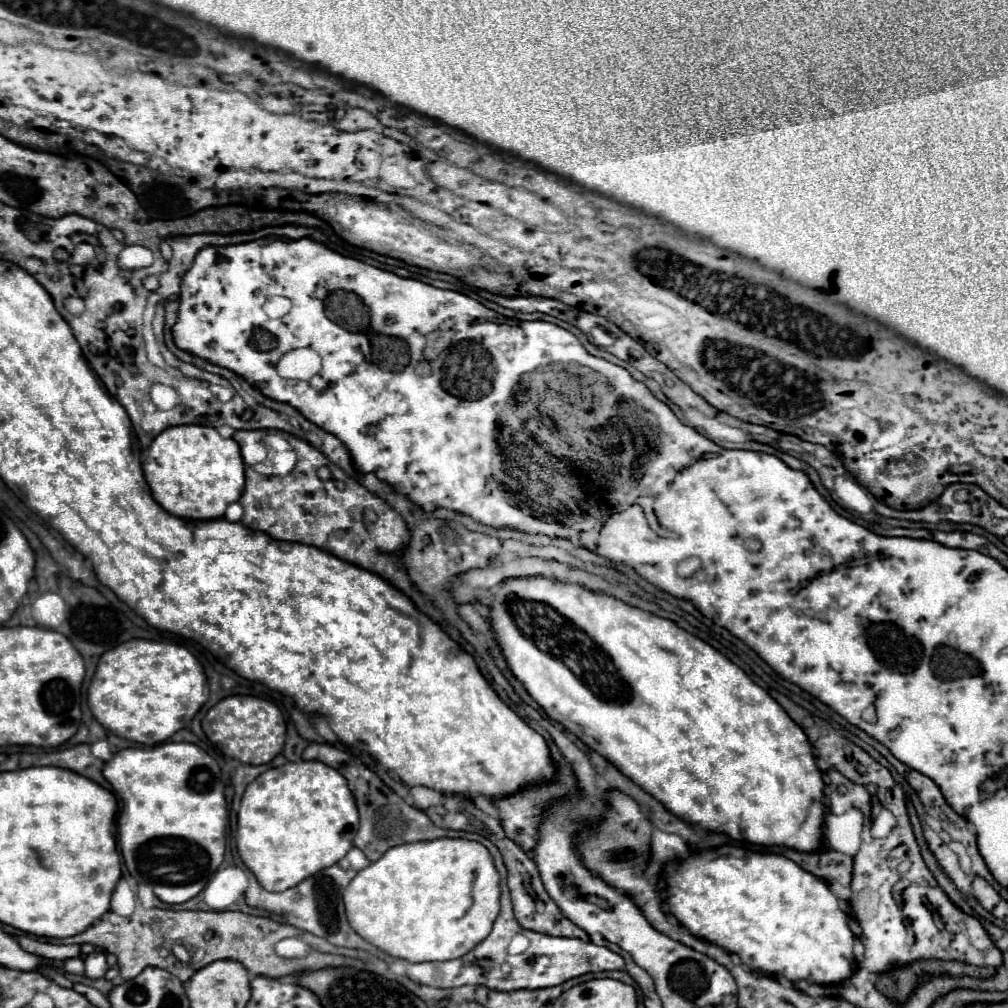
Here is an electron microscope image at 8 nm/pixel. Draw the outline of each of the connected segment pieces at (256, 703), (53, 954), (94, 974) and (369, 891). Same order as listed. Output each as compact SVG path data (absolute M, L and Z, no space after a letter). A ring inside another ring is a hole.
M228 696L220 700L204 716L202 730L208 736L208 740L222 750L222 754L254 766L268 764L270 760L274 760L282 752L286 740L286 722L280 708L256 696ZM276 716L278 722L264 722L264 718L276 720Z
M18 936L16 942L20 944L22 950L36 954L44 960L52 960L52 962L64 962L68 958L76 958L80 956L80 946L78 944L70 944L70 946L58 946L58 944L48 944L48 942L40 942L34 940L30 936Z
M92 952L92 954L88 954L88 958L84 960L84 964L86 964L84 974L86 974L88 978L104 978L104 974L106 974L106 970L108 970L104 952Z
M438 838L400 844L354 876L344 890L344 906L354 932L394 958L408 962L454 960L468 954L490 934L500 912L500 874L488 848L474 840Z

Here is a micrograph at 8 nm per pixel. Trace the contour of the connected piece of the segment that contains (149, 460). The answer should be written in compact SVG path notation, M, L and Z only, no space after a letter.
M182 424L160 432L144 456L144 478L150 484L154 500L170 514L190 520L222 518L228 504L238 502L244 490L244 460L234 438L222 438L212 426Z

